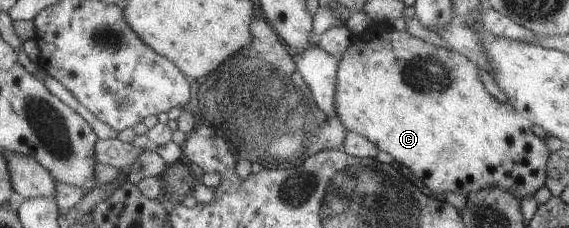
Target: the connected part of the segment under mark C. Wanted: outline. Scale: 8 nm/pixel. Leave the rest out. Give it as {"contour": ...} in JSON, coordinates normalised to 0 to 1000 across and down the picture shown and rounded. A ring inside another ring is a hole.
{"contour":[[[656,92],[636,145],[619,154],[613,202],[603,219],[601,246],[594,259],[587,425],[589,504],[594,509],[610,575],[645,605],[652,632],[663,640],[664,658],[685,675],[694,711],[719,737],[761,851],[779,851],[779,842],[789,838],[817,864],[817,851],[824,851],[824,842],[838,842],[845,825],[873,816],[873,825],[895,842],[898,860],[905,860],[914,877],[935,860],[946,825],[956,816],[961,684],[965,684],[967,667],[961,662],[954,610],[930,570],[930,553],[935,544],[912,504],[891,447],[882,452],[870,439],[842,346],[837,285],[819,246],[796,215],[770,206],[733,171],[717,149],[714,132],[708,132],[708,140],[694,136],[682,118],[675,92]]]}

